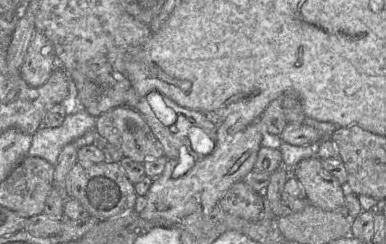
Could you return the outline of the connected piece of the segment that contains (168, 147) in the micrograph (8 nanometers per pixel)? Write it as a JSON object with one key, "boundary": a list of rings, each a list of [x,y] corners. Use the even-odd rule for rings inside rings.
{"boundary":[[[162,99],[159,102],[159,106],[166,112],[160,113],[150,105],[153,114],[145,120],[161,143],[164,156],[168,160],[178,159],[180,147],[190,144],[189,129],[193,125],[188,119],[168,109]]]}

